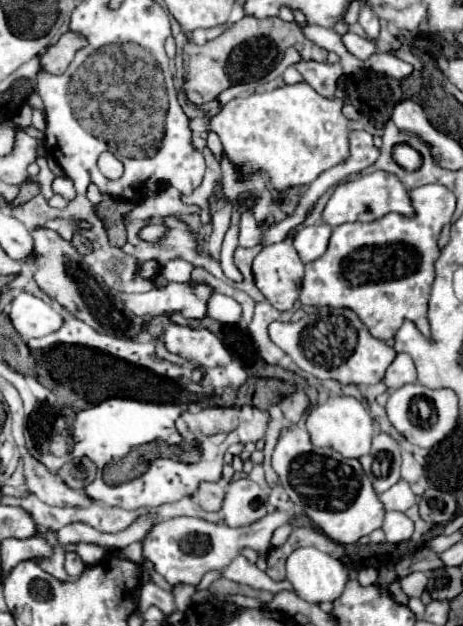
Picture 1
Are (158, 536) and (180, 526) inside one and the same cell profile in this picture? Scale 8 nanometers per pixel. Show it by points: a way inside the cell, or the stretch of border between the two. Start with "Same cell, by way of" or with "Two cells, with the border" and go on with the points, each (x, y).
Same cell, by way of (168, 531)

